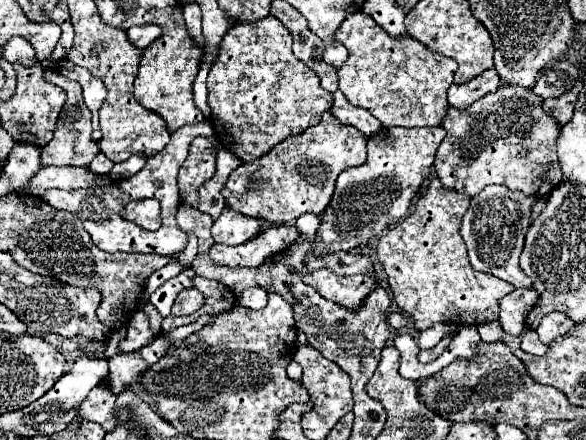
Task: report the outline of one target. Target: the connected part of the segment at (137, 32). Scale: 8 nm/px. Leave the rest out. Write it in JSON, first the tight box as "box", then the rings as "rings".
{"box":[126,26,160,50],"rings":[[[134,26],[134,28],[128,30],[126,34],[128,34],[128,40],[130,40],[130,44],[132,44],[134,48],[144,50],[144,48],[150,44],[152,38],[160,36],[160,28],[158,28],[158,26],[144,26],[144,28],[136,28],[136,26]]]}

